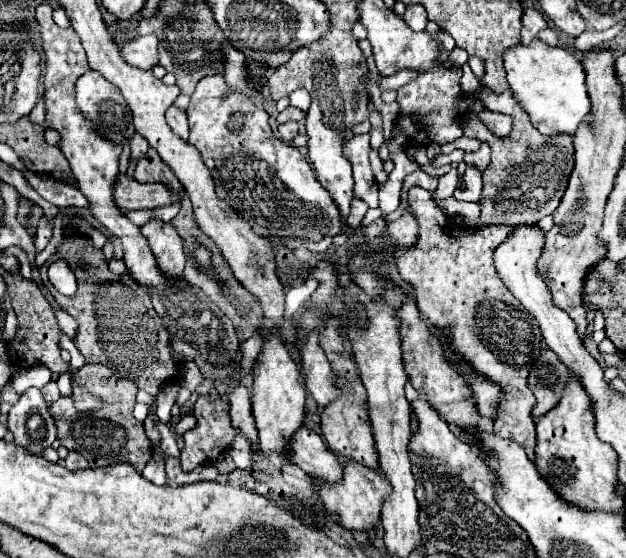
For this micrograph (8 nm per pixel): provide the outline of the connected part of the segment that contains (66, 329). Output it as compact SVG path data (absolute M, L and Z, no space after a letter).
M56 309L54 313L56 313L56 319L58 319L58 323L60 323L62 333L68 335L68 337L74 341L74 339L76 339L76 333L78 333L78 323L76 323L76 319L70 317L70 315L68 315L66 311L62 311L62 309Z

